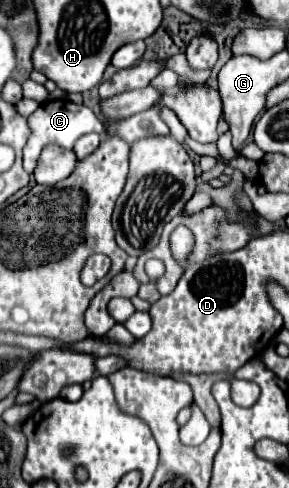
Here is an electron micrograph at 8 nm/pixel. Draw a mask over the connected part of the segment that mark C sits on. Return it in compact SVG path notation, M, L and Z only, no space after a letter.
M56 99L56 101L46 101L42 103L30 117L28 117L28 125L32 129L32 135L24 147L24 169L26 173L32 173L38 161L40 151L46 145L58 145L62 149L72 149L76 139L80 139L80 135L88 135L88 133L106 133L104 123L100 123L100 119L94 115L92 109L88 109L86 105L76 105L68 99Z

